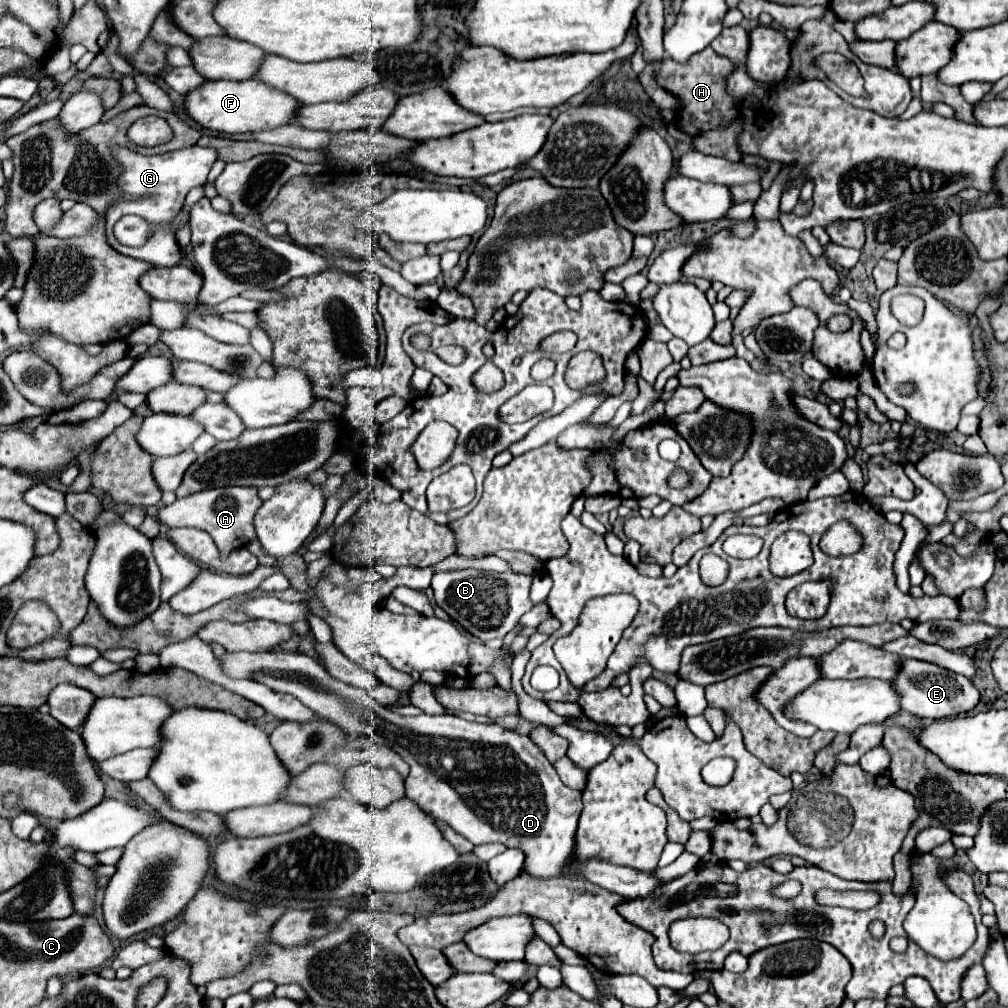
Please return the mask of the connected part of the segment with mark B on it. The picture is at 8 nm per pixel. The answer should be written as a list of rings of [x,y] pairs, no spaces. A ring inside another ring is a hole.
[[[465,568],[465,570],[437,572],[433,576],[431,588],[435,590],[435,602],[439,608],[443,608],[467,632],[487,642],[493,638],[503,638],[517,626],[519,618],[533,608],[533,602],[529,598],[531,580],[533,576],[527,574],[515,574],[515,572],[499,574],[477,568]]]

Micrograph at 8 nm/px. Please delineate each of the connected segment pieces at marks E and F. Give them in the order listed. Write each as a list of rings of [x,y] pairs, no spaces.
[[[903,658],[899,664],[899,672],[897,676],[891,680],[893,688],[899,692],[901,696],[901,708],[919,716],[919,718],[949,718],[955,714],[965,714],[969,710],[975,708],[975,704],[979,702],[979,692],[973,686],[973,682],[961,674],[949,672],[941,666],[929,664],[929,662],[921,662],[921,660],[911,660],[911,658]]]
[[[255,78],[233,82],[233,80],[207,80],[199,88],[191,90],[183,100],[183,110],[189,118],[193,118],[199,126],[223,132],[257,132],[259,128],[277,128],[281,124],[289,124],[299,108],[299,102],[293,96],[277,92],[267,84],[261,84]]]

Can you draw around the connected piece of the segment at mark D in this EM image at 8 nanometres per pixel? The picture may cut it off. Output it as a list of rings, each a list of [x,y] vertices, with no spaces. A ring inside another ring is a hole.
[[[271,650],[271,652],[235,652],[225,654],[221,666],[233,678],[249,678],[277,692],[285,692],[301,700],[307,708],[317,712],[317,716],[337,724],[349,734],[363,734],[369,736],[375,744],[385,744],[395,750],[409,766],[411,772],[405,778],[405,796],[419,804],[419,808],[429,810],[437,820],[447,822],[455,832],[465,836],[473,844],[505,844],[507,848],[521,848],[525,854],[523,872],[537,878],[537,880],[551,880],[551,878],[569,878],[569,880],[587,880],[595,886],[611,890],[623,898],[645,898],[659,880],[653,878],[651,872],[639,872],[633,868],[617,866],[605,862],[601,858],[579,860],[577,856],[577,824],[581,816],[581,792],[561,784],[555,768],[541,756],[539,748],[523,734],[513,730],[505,730],[497,724],[477,724],[467,722],[457,716],[401,716],[381,704],[377,704],[363,688],[355,688],[331,678],[325,668],[311,656],[301,652],[285,652],[285,650]]]

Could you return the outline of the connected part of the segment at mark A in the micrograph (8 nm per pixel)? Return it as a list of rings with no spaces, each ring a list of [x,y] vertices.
[[[225,486],[225,488],[211,488],[201,490],[191,496],[185,496],[181,500],[175,500],[171,506],[163,506],[157,512],[157,518],[161,524],[169,528],[199,528],[205,530],[221,550],[221,554],[229,554],[235,548],[247,546],[255,538],[253,528],[253,516],[259,510],[263,502],[257,496],[257,488],[245,488],[245,486]]]

